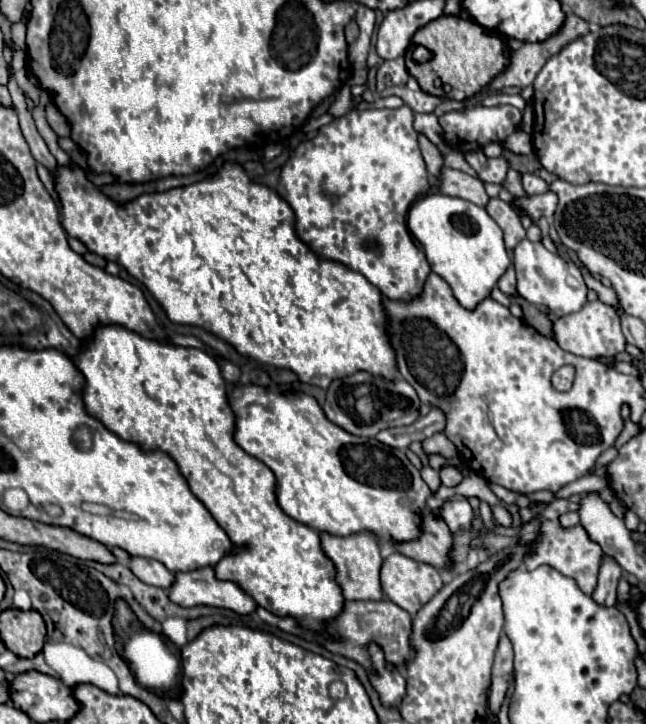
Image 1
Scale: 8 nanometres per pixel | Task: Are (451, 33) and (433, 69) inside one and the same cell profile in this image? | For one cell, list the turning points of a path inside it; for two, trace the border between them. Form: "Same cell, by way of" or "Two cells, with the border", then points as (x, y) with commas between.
Same cell, by way of (440, 45), (436, 63)

